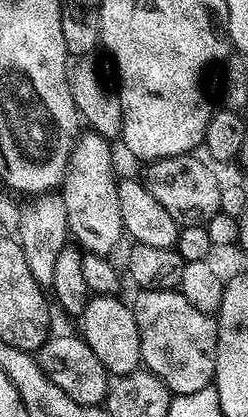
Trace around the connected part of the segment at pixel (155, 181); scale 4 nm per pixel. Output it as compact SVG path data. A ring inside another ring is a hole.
M186 153L154 159L146 166L149 168L143 174L145 188L151 193L151 197L155 197L155 201L159 201L159 205L163 205L163 209L167 209L167 213L171 213L173 220L181 227L204 225L221 210L219 197L222 180L217 180L216 173L212 171L214 168L204 158L201 160L197 157L196 154Z

